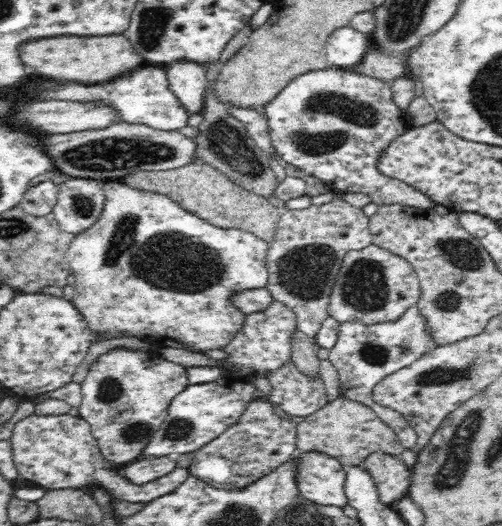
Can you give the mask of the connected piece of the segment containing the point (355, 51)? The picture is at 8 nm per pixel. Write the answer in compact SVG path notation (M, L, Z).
M353 27L335 30L326 40L327 66L351 69L357 66L371 44L369 35L365 35Z

